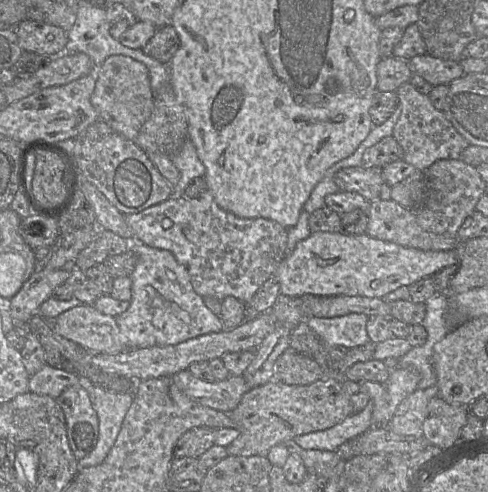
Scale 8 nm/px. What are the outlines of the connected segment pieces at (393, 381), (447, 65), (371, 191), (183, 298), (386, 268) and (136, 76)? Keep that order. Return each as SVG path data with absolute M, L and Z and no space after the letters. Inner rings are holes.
M398 368L392 370L384 384L389 395L390 418L394 416L399 404L413 393L420 381L416 369Z
M427 53L407 62L413 74L420 75L433 86L449 84L465 74L459 61L443 60Z
M356 166L340 169L334 175L334 182L339 191L354 192L372 202L380 199L380 190L384 180L382 168Z
M131 241L137 264L130 275L132 297L129 308L115 317L127 350L176 345L186 340L221 332L223 323L203 302L191 284L188 270L174 255L163 249Z
M344 231L316 232L300 241L292 253L288 254L277 268L274 277L280 284L280 293L286 296L361 296L384 298L388 293L415 282L432 277L441 269L459 263L459 247L447 251L423 251L404 247L392 242L370 237L367 233L348 234Z
M109 56L98 72L91 103L99 120L103 120L115 132L135 142L141 127L150 118L154 109L154 92L148 68L129 56Z

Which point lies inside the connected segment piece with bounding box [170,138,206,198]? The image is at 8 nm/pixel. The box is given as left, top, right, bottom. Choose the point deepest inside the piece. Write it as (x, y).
(186, 160)

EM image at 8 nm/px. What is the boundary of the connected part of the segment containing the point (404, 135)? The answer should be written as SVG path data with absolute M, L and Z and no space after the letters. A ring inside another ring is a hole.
M411 82L402 84L397 90L401 114L393 128L392 137L403 149L403 161L418 170L425 171L434 162L443 159L459 159L470 144L454 128L442 111L435 109L429 96L417 91Z

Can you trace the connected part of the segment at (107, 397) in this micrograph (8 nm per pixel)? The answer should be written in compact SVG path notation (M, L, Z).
M83 382L89 394L93 409L99 422L98 441L93 451L78 460L79 468L101 464L113 447L120 432L125 415L132 404L130 393L115 393L90 382Z

